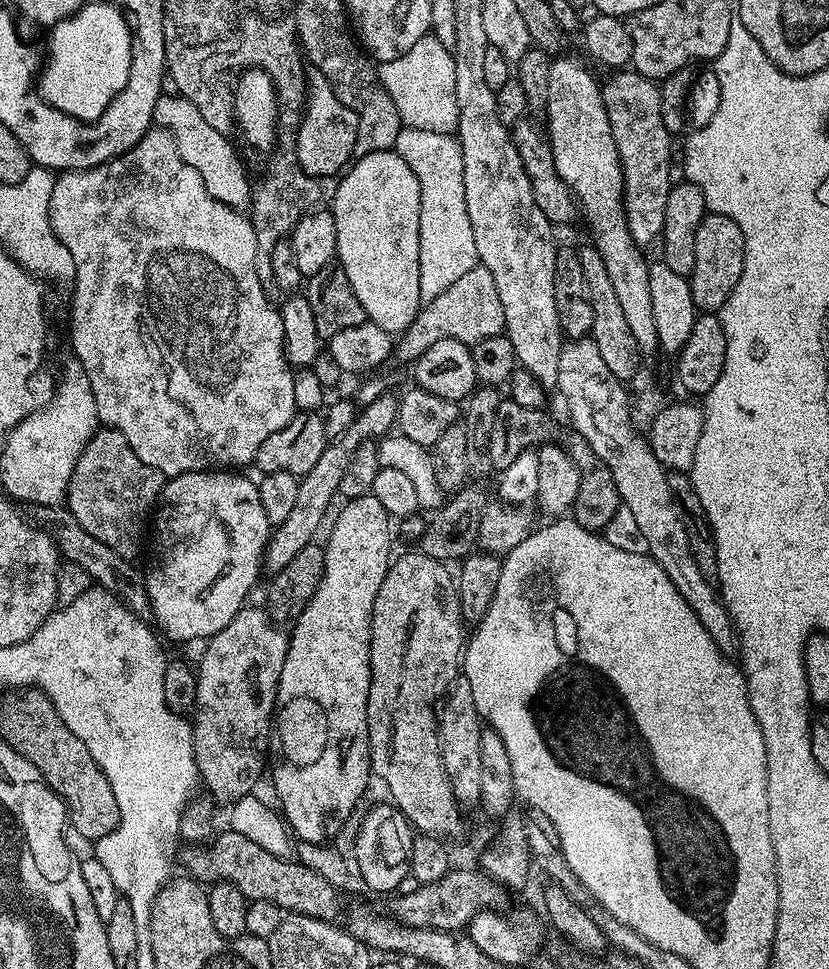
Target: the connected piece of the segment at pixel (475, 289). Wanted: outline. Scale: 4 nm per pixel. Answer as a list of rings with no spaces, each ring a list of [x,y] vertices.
[[[491,266],[480,268],[470,282],[455,288],[450,294],[436,296],[433,304],[417,320],[413,328],[407,329],[406,336],[412,344],[427,346],[439,340],[467,338],[475,342],[501,336],[506,332],[509,321],[506,309],[502,306],[503,296],[495,288],[496,270]]]

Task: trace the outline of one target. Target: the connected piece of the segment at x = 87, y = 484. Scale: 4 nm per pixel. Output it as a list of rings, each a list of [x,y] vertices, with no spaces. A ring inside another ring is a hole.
[[[104,426],[92,437],[92,441],[80,455],[72,481],[68,484],[66,507],[72,511],[74,518],[78,518],[78,522],[82,522],[86,534],[94,534],[94,538],[98,538],[98,542],[106,542],[106,546],[125,550],[124,548],[132,548],[139,542],[140,535],[144,532],[144,523],[147,520],[149,523],[165,483],[165,477],[146,466],[146,462],[142,462],[142,458],[134,454],[130,442],[126,442],[126,438],[122,438],[118,430]]]

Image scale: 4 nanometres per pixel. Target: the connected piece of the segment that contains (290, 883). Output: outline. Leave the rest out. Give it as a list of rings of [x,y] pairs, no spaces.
[[[227,832],[223,835],[219,852],[199,857],[195,870],[213,881],[224,881],[238,886],[249,901],[269,900],[285,913],[297,916],[309,916],[315,920],[339,921],[344,904],[339,888],[331,884],[322,874],[310,870],[310,866],[301,864],[299,859],[279,856],[262,845],[248,842],[240,833]]]

